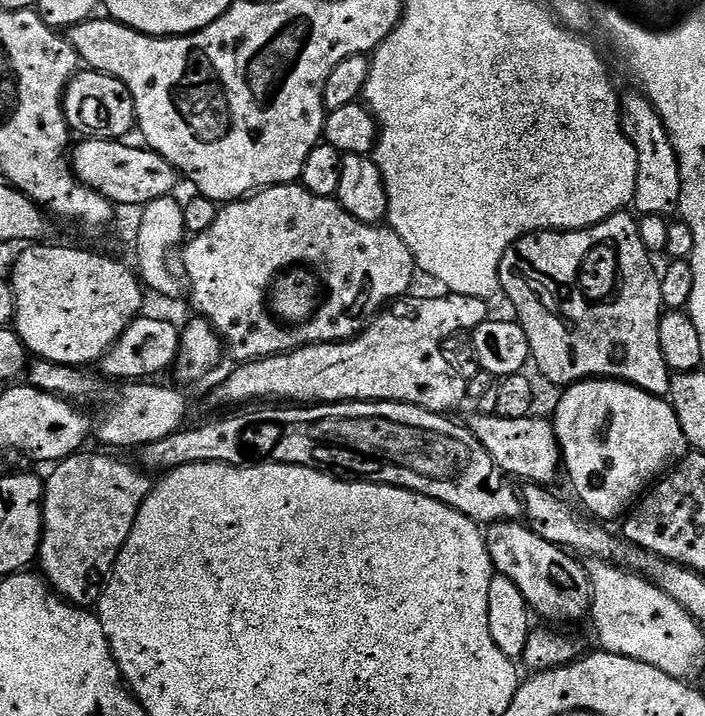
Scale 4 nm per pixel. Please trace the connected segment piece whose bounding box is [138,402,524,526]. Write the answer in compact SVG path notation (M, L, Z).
M345 402L342 404L314 404L311 406L260 406L257 412L248 412L252 410L244 410L241 416L228 416L225 420L212 420L209 424L200 424L197 428L185 426L179 432L170 434L166 438L162 438L158 442L150 442L144 444L138 450L138 461L141 469L147 470L149 473L160 472L156 474L167 474L173 468L181 468L187 464L232 464L235 468L247 468L249 464L293 464L294 466L302 466L303 468L319 468L321 472L329 474L343 474L348 478L359 478L365 482L374 484L389 484L395 488L405 488L411 492L417 492L423 496L434 498L438 502L442 502L446 506L450 506L454 510L458 510L462 514L466 514L466 518L476 521L481 526L496 524L499 520L519 521L524 516L524 506L519 495L516 496L510 489L504 488L501 492L492 492L492 472L494 473L494 465L490 454L486 454L486 450L482 446L482 442L478 442L478 438L474 438L471 427L455 424L452 418L438 412L428 412L425 408L419 408L416 404L398 404L395 402Z

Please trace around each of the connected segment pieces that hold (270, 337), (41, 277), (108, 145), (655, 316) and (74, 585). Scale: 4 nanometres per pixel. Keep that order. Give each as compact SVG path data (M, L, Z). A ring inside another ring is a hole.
M299 183L294 184L279 184L273 188L265 188L247 198L241 198L225 203L223 207L217 211L216 217L214 218L214 226L210 226L210 230L205 232L195 233L183 245L182 251L184 250L184 272L183 275L186 277L187 287L190 289L190 298L192 294L192 304L197 308L199 315L203 319L208 320L212 324L212 329L219 334L223 347L233 356L233 361L236 362L247 362L250 360L261 360L267 356L280 356L284 352L293 352L296 348L304 348L307 344L335 344L341 340L354 340L369 324L373 323L374 317L381 311L380 308L387 300L396 300L408 287L412 284L412 279L418 276L418 269L416 266L416 260L410 254L410 250L402 242L402 238L398 238L398 234L393 232L391 227L388 226L377 226L375 224L367 224L366 222L358 222L358 218L354 218L349 212L344 211L344 207L340 205L340 201L331 196L316 196L310 190L306 190Z
M28 246L24 253L16 260L16 265L12 268L10 283L16 295L16 318L14 330L20 336L25 348L33 357L58 362L59 364L75 364L77 366L95 365L109 350L114 346L114 342L132 325L132 321L141 315L144 304L144 294L146 295L145 285L141 277L131 268L127 268L120 260L111 260L108 256L99 256L96 252L83 252L80 248L40 248L44 246Z
M84 138L79 142L81 144L77 148L75 145L70 152L70 167L76 179L111 200L113 205L136 203L145 206L176 192L178 173L175 166L151 148L131 148L128 142L119 140Z
M628 210L615 212L610 218L606 218L600 224L595 224L589 228L575 228L573 232L529 232L528 235L514 241L506 250L506 254L500 263L500 287L503 295L508 295L508 300L512 303L513 310L516 311L514 313L515 319L526 330L534 368L536 364L537 370L550 383L560 384L559 386L571 386L580 383L581 380L603 378L606 380L622 380L626 384L633 384L635 388L646 390L651 396L667 397L672 387L673 373L669 369L666 358L662 358L662 346L658 346L658 326L660 325L664 303L662 302L658 268L656 272L652 260L653 257L642 242L637 217Z
M81 450L59 461L44 480L44 533L40 539L39 571L57 596L77 606L96 606L112 574L112 567L136 521L142 502L152 492L153 481L139 467L131 468L112 456Z

